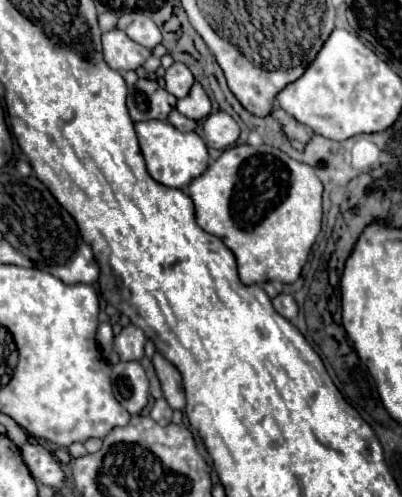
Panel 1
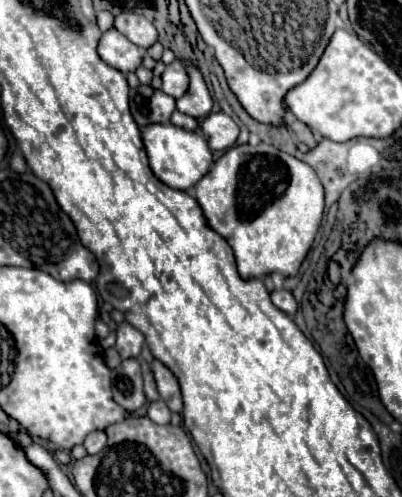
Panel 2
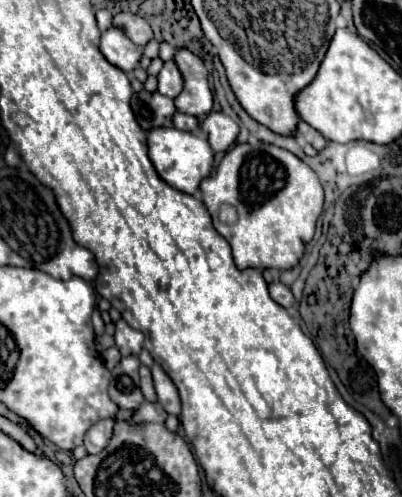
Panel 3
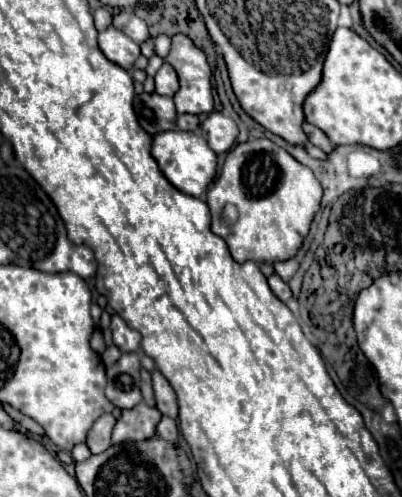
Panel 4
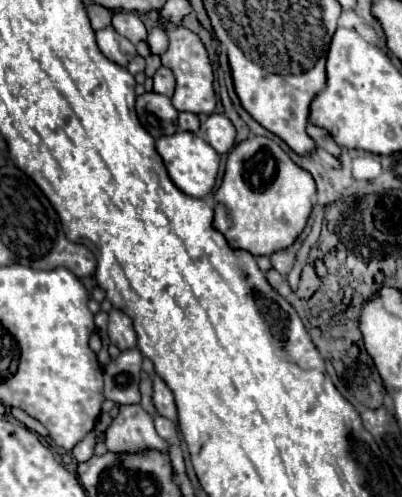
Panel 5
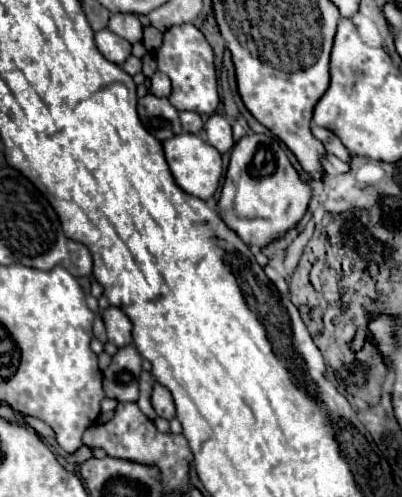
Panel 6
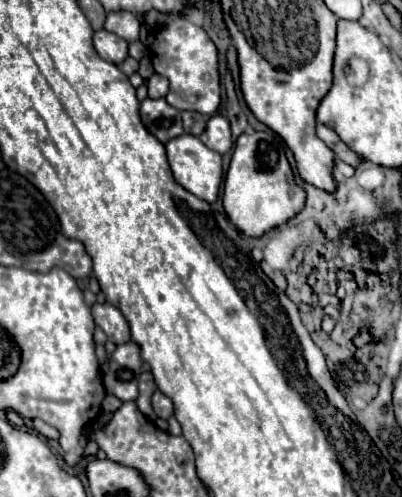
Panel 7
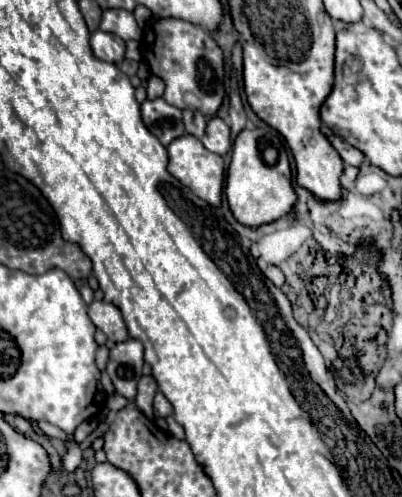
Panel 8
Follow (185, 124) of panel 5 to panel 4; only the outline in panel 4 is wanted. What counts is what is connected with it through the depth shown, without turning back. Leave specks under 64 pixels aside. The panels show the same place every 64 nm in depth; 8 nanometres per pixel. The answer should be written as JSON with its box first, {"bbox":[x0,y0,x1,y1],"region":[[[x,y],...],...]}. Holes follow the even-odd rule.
{"bbox":[178,114,200,132],"region":[[[178,114],[178,128],[180,130],[190,130],[190,132],[196,132],[200,122],[198,122],[198,116],[194,114]]]}

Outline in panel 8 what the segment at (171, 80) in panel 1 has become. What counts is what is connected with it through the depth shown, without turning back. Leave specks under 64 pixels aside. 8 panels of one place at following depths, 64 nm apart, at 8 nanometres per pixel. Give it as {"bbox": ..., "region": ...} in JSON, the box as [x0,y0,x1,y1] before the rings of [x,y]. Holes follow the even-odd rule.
{"bbox":[148,76,164,100],"region":[[[150,76],[148,80],[148,100],[156,100],[164,94],[164,82],[158,76]]]}

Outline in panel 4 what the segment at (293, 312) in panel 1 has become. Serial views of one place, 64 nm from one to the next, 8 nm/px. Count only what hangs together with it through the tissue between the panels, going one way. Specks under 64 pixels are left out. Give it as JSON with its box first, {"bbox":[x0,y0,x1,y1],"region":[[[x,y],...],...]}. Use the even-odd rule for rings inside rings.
{"bbox":[268,274,292,300],"region":[[[272,274],[270,278],[268,278],[268,284],[270,284],[270,288],[272,288],[272,292],[280,298],[280,300],[288,300],[290,296],[292,296],[292,290],[290,290],[290,286],[278,276],[278,274]]]}

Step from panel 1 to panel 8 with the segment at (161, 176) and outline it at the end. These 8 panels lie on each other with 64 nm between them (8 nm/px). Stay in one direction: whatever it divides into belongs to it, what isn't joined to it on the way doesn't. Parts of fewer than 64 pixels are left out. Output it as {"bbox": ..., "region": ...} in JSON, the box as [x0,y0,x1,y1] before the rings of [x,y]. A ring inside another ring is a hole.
{"bbox":[168,134,224,208],"region":[[[188,134],[180,136],[180,140],[174,140],[168,146],[168,154],[170,154],[168,172],[174,178],[178,178],[184,186],[188,186],[198,198],[202,198],[208,204],[218,208],[222,204],[222,186],[224,186],[224,160],[222,160],[222,156],[208,152],[198,138],[188,136]]]}

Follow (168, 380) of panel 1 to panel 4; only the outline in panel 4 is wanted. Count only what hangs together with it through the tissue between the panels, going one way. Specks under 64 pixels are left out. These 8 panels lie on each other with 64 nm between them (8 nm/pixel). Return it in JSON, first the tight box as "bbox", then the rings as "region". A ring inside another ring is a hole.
{"bbox":[152,370,178,418],"region":[[[154,370],[152,372],[152,382],[154,382],[154,396],[156,396],[156,408],[170,418],[178,418],[178,404],[176,404],[176,394],[172,390],[172,386],[168,384],[168,380]]]}

